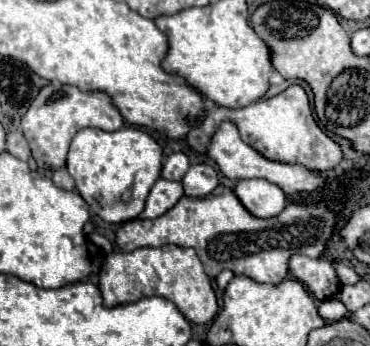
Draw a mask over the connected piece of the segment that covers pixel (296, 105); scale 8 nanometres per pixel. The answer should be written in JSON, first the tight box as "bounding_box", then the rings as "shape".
{"bounding_box":[187,85,343,171],"shape":[[[289,85],[283,93],[271,99],[255,101],[243,109],[227,109],[227,107],[217,107],[217,105],[207,103],[207,115],[203,123],[197,129],[191,129],[187,133],[189,145],[195,151],[207,155],[209,139],[213,137],[213,131],[217,131],[217,127],[225,119],[229,119],[231,123],[237,123],[241,139],[247,145],[251,145],[255,151],[259,151],[265,159],[281,161],[281,163],[301,163],[317,171],[329,171],[335,165],[339,165],[343,159],[341,147],[331,137],[327,137],[315,123],[309,97],[301,85]]]}

